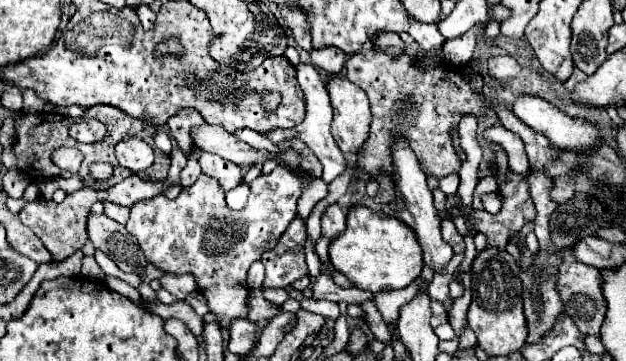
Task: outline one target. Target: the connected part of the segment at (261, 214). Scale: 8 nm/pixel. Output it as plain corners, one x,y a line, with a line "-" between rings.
276,166
270,174
262,174
250,184
248,204
244,210
236,212
236,210
228,208
218,180
212,176
200,174
192,186
182,188
182,192
176,200
170,200
164,194
160,194
150,200
136,202
130,208
130,220
126,222
126,230
132,236
136,236
146,260
152,262
154,266
158,266
170,274
194,274
196,282
198,282
198,290
204,294
210,312
218,318
218,322
224,328
228,328
232,320
248,316
246,274
248,274
250,264
254,260
260,260
260,256
266,250
272,250
276,246
278,238
284,234
288,224
296,218
298,200
302,196
302,190
310,184
310,180
314,180
312,174
302,168
288,170
286,166

